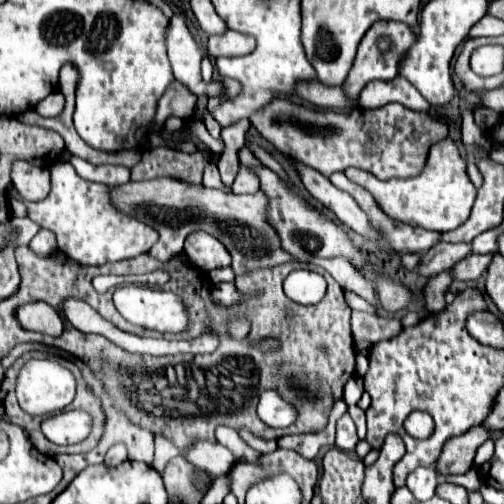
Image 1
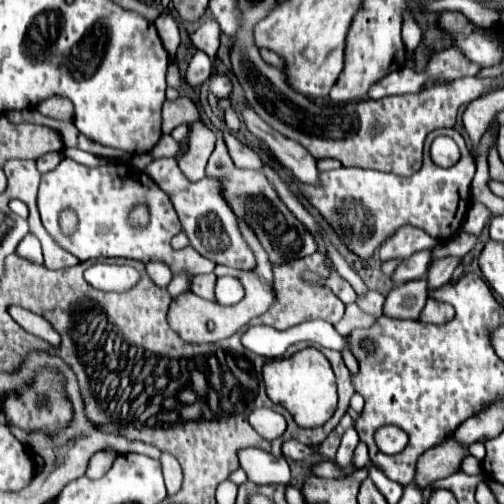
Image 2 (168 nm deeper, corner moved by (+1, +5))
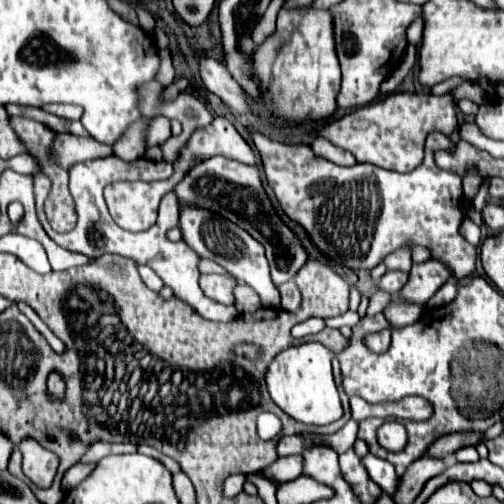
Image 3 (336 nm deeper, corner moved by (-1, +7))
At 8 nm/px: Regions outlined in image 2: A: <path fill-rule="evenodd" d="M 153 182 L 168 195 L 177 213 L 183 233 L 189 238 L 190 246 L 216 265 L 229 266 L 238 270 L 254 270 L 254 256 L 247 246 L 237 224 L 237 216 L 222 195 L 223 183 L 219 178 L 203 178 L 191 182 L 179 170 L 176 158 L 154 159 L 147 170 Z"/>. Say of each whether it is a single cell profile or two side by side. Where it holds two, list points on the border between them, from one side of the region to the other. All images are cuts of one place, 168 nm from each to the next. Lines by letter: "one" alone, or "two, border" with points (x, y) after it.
A: one

